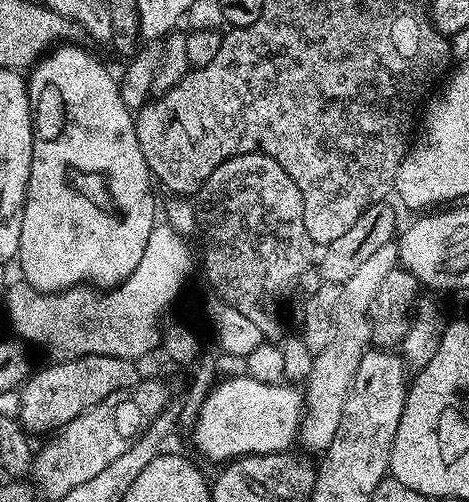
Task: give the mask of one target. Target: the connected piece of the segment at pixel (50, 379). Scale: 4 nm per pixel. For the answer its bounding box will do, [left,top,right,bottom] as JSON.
[19,355,143,433]

